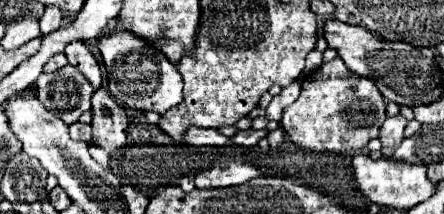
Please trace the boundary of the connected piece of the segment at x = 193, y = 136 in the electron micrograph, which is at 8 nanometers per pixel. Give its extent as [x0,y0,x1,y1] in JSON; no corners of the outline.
[185,128,233,146]

